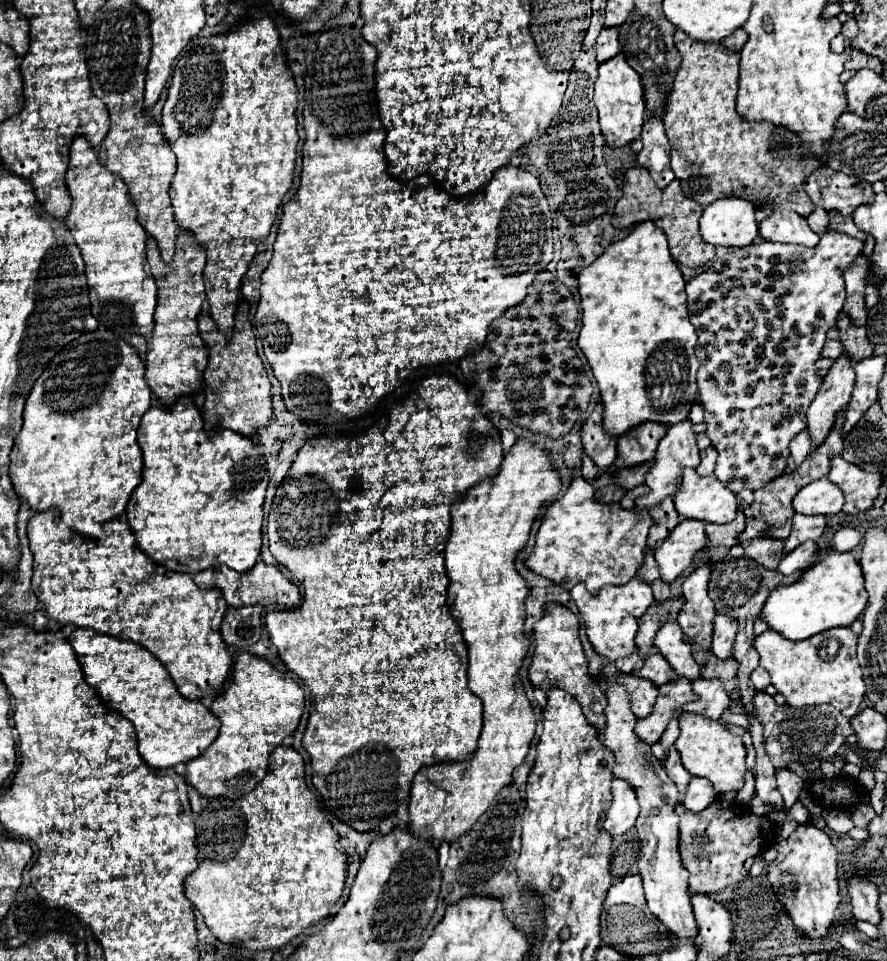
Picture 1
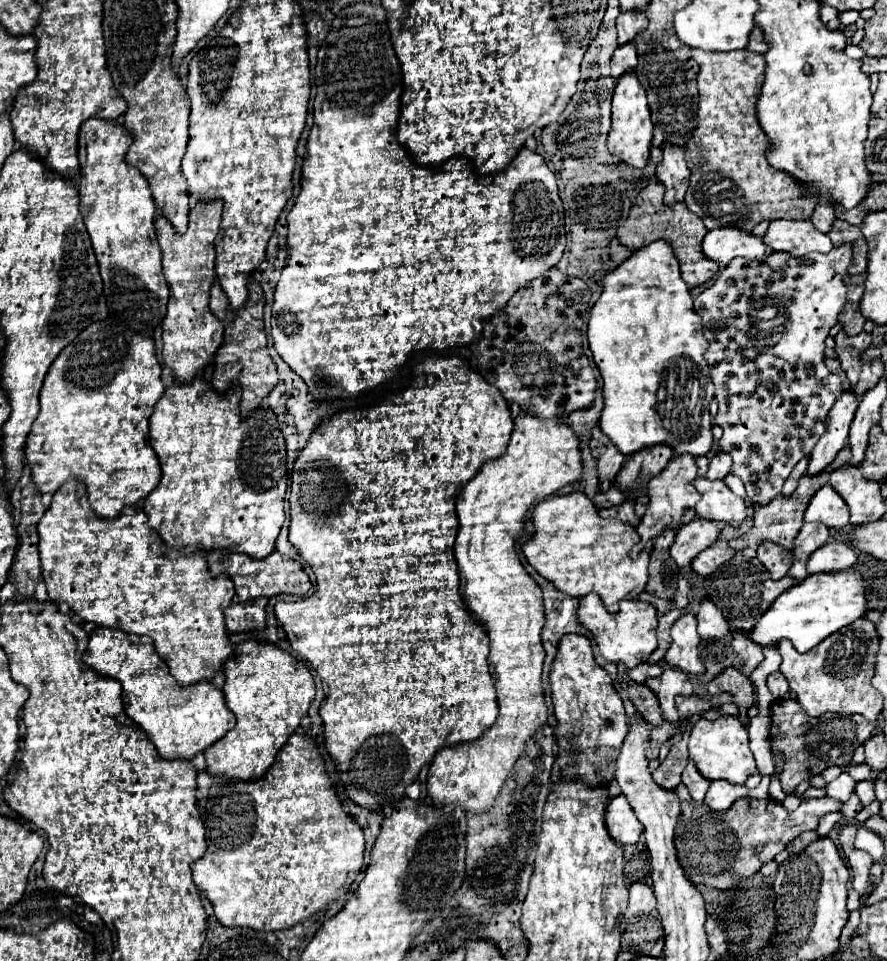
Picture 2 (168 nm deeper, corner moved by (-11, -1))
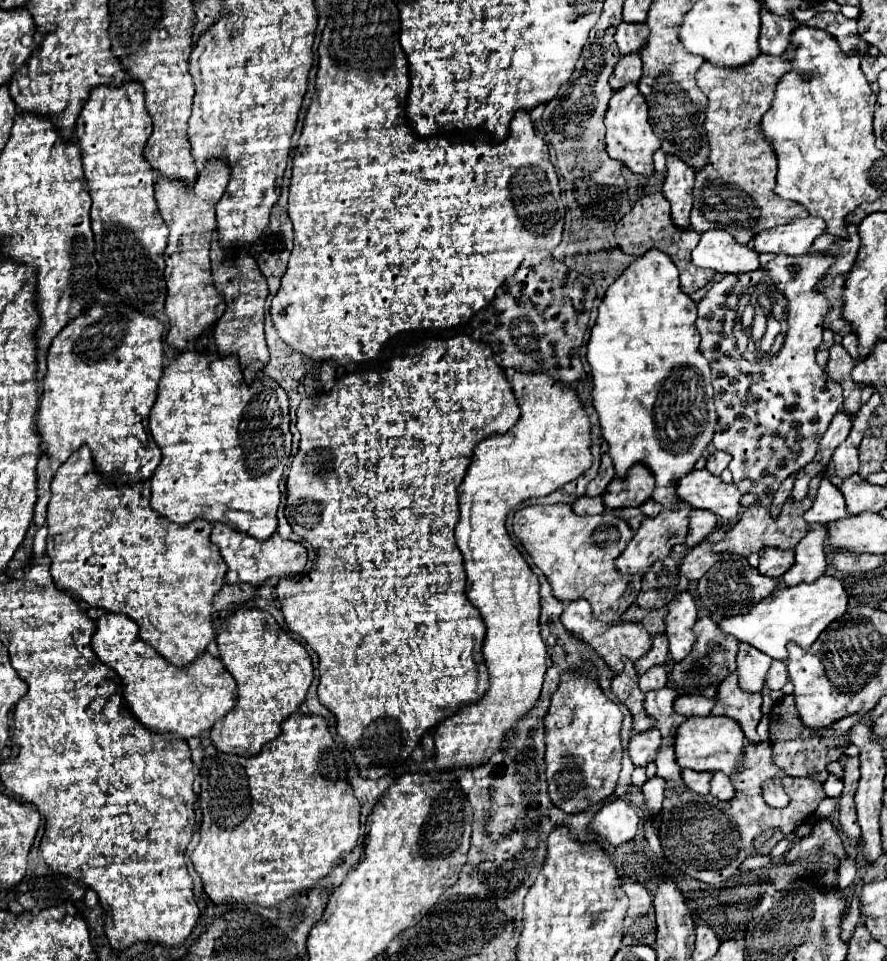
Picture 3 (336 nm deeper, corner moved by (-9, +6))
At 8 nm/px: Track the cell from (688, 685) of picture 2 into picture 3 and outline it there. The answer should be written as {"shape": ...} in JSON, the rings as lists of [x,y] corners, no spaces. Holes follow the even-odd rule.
{"shape":[[[669,683],[657,691],[645,693],[645,711],[657,719],[657,729],[663,735],[663,745],[657,753],[657,775],[667,779],[665,789],[665,801],[663,801],[663,813],[661,813],[661,843],[663,853],[669,863],[673,863],[677,869],[681,869],[685,875],[699,879],[709,885],[721,885],[733,875],[739,875],[739,865],[751,857],[757,855],[753,851],[751,841],[765,829],[777,827],[779,833],[771,837],[771,843],[767,843],[759,853],[769,855],[769,851],[779,843],[787,833],[795,831],[811,813],[815,813],[821,799],[825,799],[825,791],[821,789],[819,781],[813,779],[797,779],[785,775],[771,759],[771,743],[763,741],[757,745],[745,747],[745,763],[743,769],[735,775],[735,797],[729,803],[721,801],[709,801],[701,795],[691,793],[683,779],[681,779],[681,767],[675,761],[675,735],[679,725],[685,721],[685,717],[677,715],[673,709],[673,701],[677,697],[677,689]],[[769,779],[781,779],[783,791],[789,795],[789,805],[783,809],[769,807],[763,799],[763,785]]]}

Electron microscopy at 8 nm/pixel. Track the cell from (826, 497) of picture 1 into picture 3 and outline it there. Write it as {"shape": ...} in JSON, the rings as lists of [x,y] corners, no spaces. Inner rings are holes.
{"shape":[[[827,477],[821,479],[817,497],[803,517],[807,523],[821,523],[821,525],[849,517],[845,499],[841,499],[841,491],[837,491],[837,487],[833,487],[833,483],[829,483]]]}

